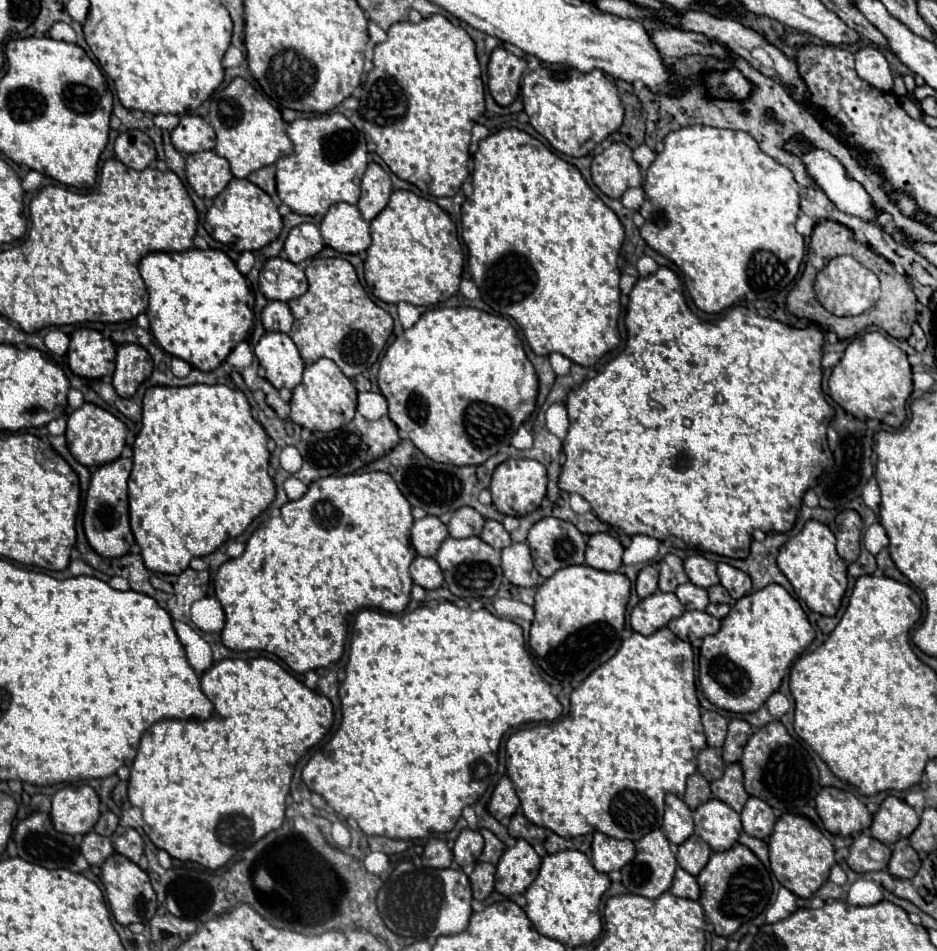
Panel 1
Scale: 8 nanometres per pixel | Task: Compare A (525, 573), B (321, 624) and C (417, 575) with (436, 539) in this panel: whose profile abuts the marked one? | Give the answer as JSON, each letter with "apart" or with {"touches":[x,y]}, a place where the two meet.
{"A":"apart","B":{"touches":[410,538]},"C":{"touches":[425,556]}}

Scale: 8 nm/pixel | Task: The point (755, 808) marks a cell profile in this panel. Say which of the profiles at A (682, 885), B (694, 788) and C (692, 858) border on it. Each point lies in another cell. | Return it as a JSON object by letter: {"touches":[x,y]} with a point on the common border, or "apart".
{"A":"apart","B":"apart","C":"apart"}

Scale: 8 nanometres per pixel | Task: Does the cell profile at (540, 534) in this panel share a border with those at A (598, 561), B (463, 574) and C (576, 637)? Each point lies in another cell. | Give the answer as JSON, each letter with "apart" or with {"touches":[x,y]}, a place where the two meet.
{"A":{"touches":[585,550]},"B":"apart","C":{"touches":[565,566]}}

